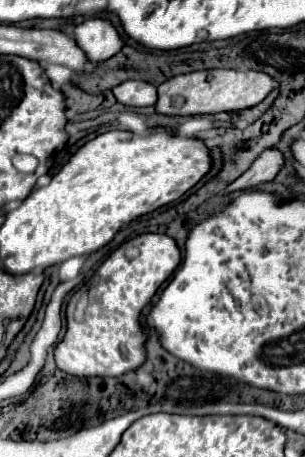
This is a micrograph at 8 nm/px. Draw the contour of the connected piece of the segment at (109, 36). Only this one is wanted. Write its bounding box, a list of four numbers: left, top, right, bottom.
[75,19,123,65]

